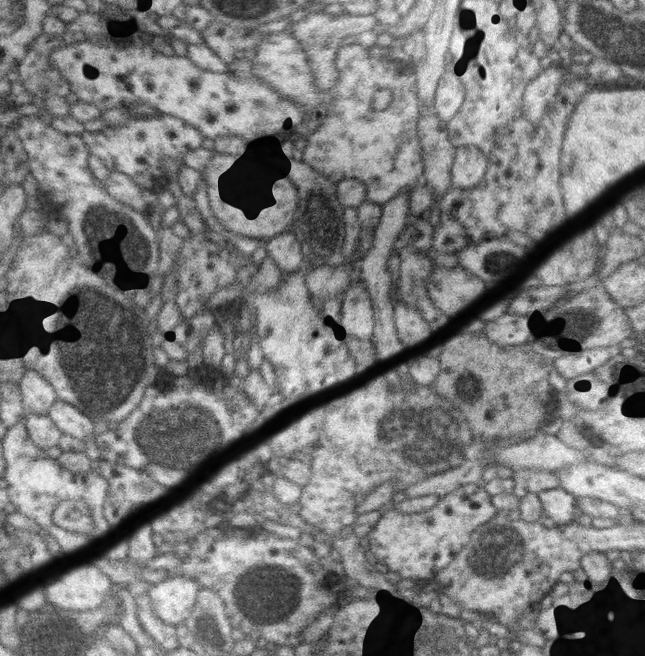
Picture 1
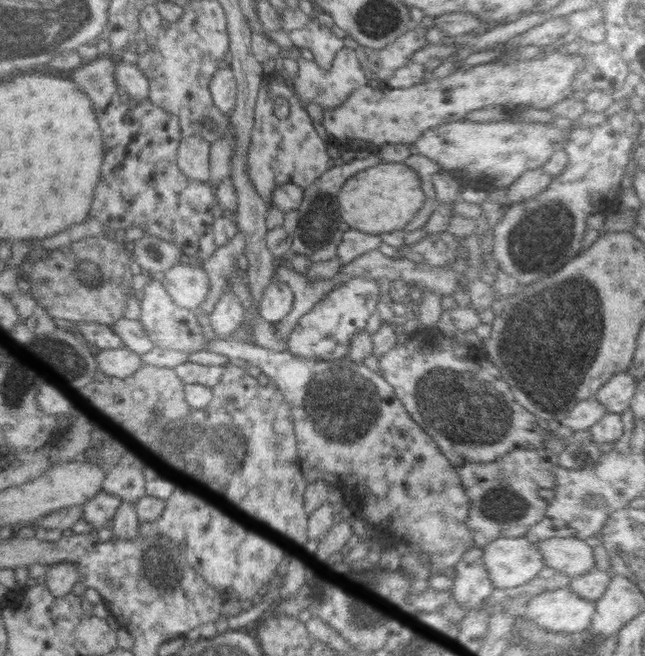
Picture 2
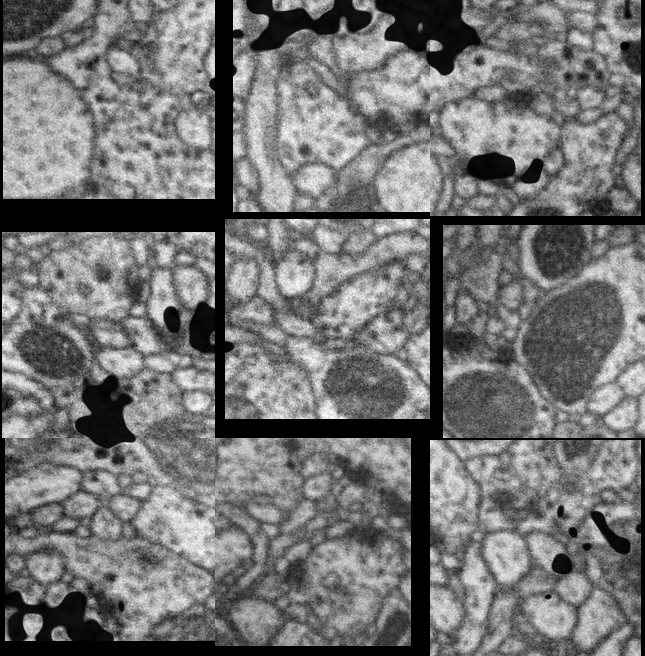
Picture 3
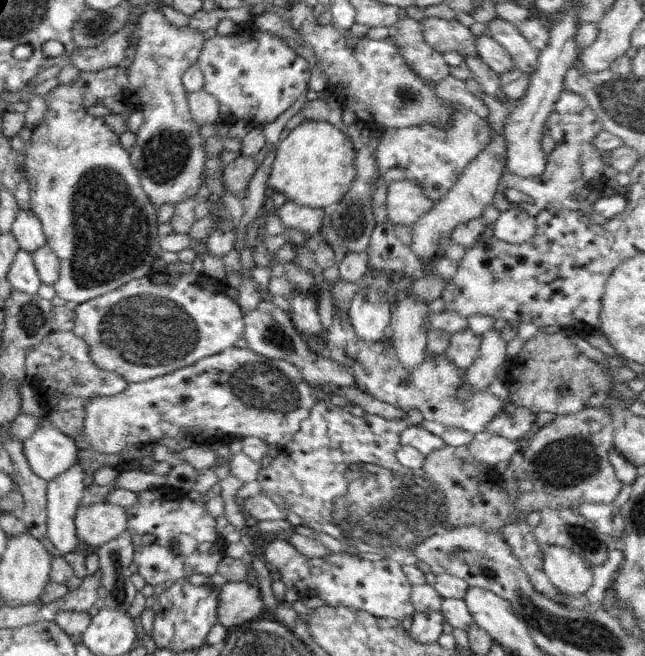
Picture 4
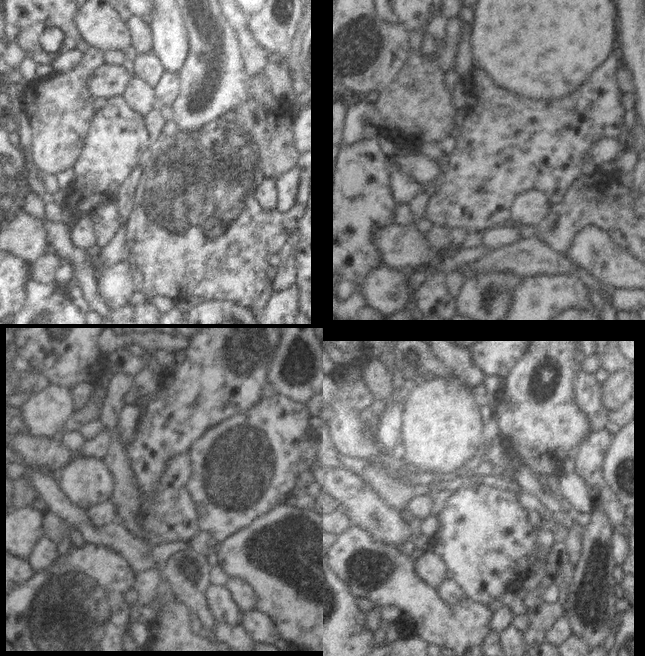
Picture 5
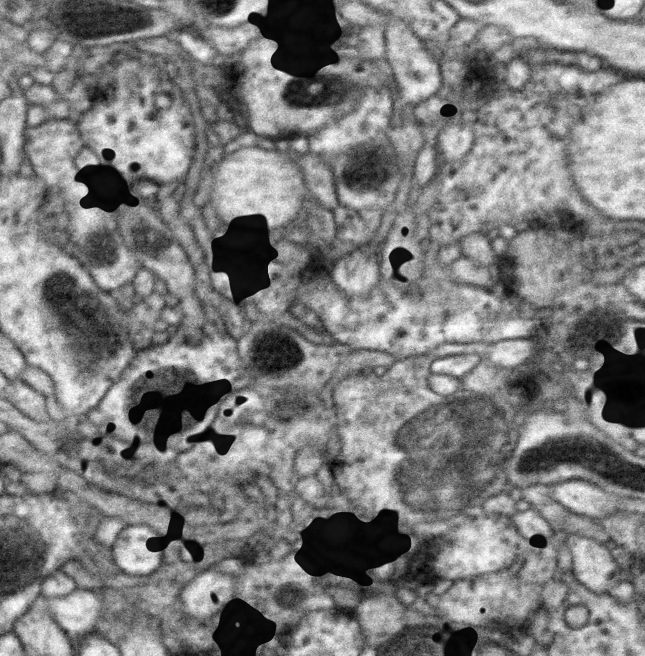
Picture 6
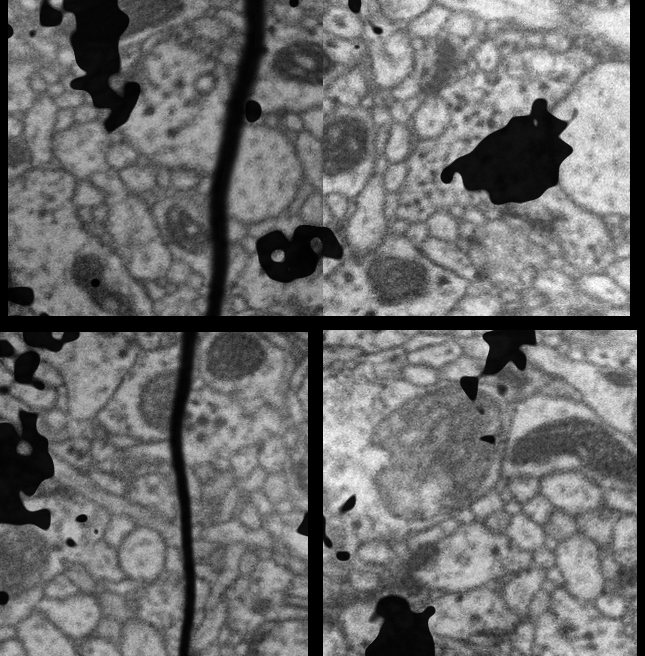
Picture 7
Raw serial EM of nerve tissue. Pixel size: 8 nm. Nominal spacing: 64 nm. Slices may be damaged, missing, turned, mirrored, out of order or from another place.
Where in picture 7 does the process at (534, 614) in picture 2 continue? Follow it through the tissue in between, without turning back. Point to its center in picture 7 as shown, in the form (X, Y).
(77, 617)

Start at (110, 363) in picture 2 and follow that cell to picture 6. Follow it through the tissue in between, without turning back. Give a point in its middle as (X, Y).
(511, 353)

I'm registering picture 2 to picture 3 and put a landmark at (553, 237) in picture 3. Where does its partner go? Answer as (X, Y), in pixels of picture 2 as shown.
(532, 229)

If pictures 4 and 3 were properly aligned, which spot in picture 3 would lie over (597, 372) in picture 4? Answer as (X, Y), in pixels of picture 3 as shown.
(60, 259)

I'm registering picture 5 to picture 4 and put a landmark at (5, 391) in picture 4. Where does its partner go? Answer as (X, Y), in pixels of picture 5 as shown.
(117, 547)

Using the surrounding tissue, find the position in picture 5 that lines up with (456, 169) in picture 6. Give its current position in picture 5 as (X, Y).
(505, 203)

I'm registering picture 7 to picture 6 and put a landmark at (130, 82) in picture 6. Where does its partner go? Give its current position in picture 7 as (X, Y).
(169, 71)

